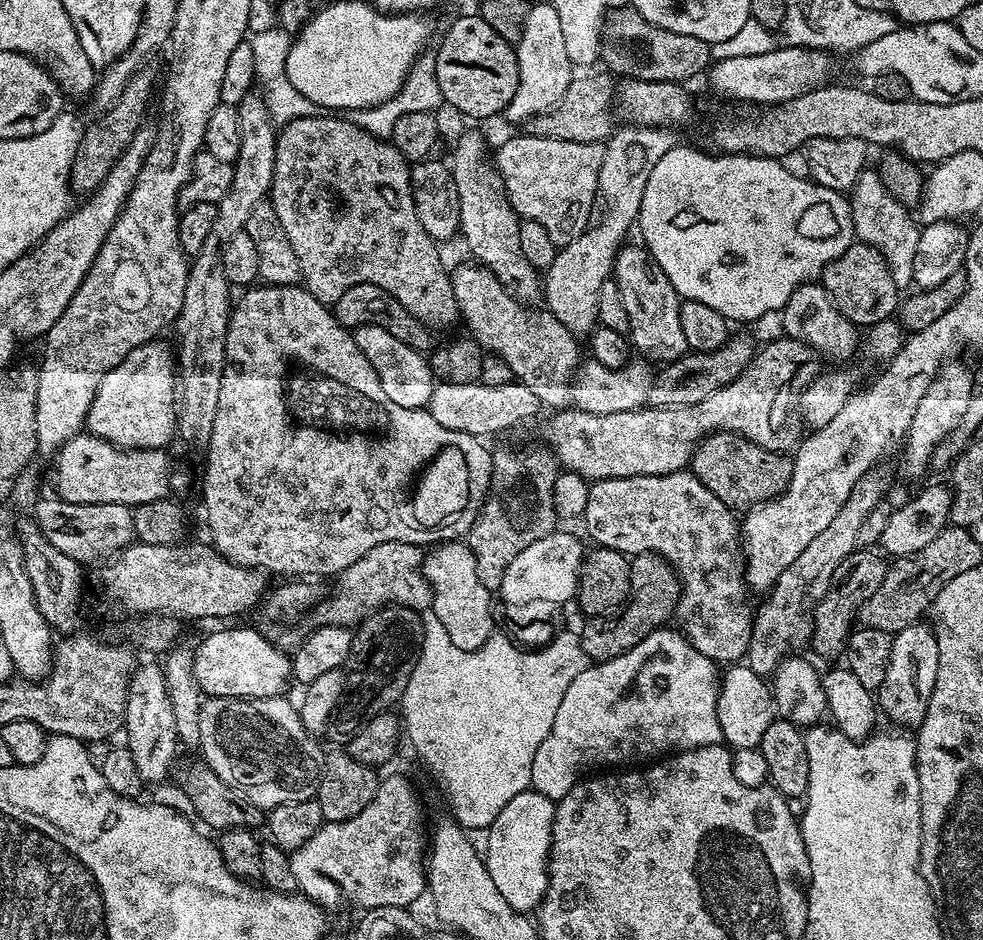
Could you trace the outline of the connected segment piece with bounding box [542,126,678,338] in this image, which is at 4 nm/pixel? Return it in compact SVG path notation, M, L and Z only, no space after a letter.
M623 127L613 131L604 149L598 172L598 215L582 235L557 251L554 262L542 276L543 303L552 311L549 312L551 319L566 326L566 330L577 338L587 337L597 327L602 286L613 275L616 256L626 243L624 235L631 228L633 231L640 219L646 182L650 182L654 166L658 166L660 159L678 144L672 128Z

